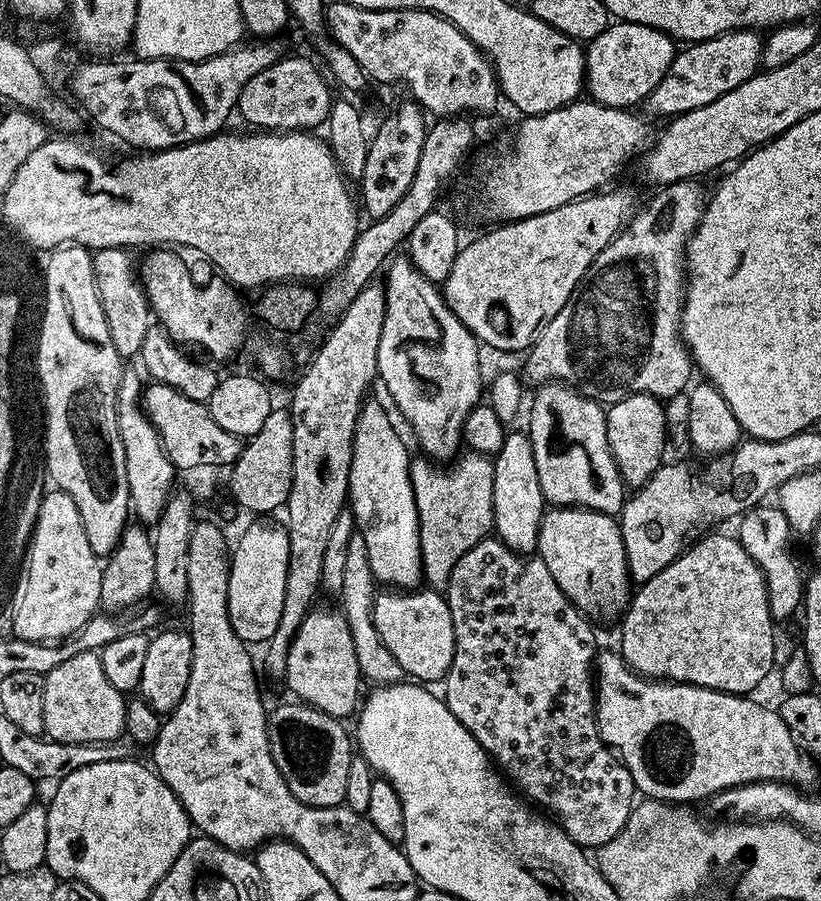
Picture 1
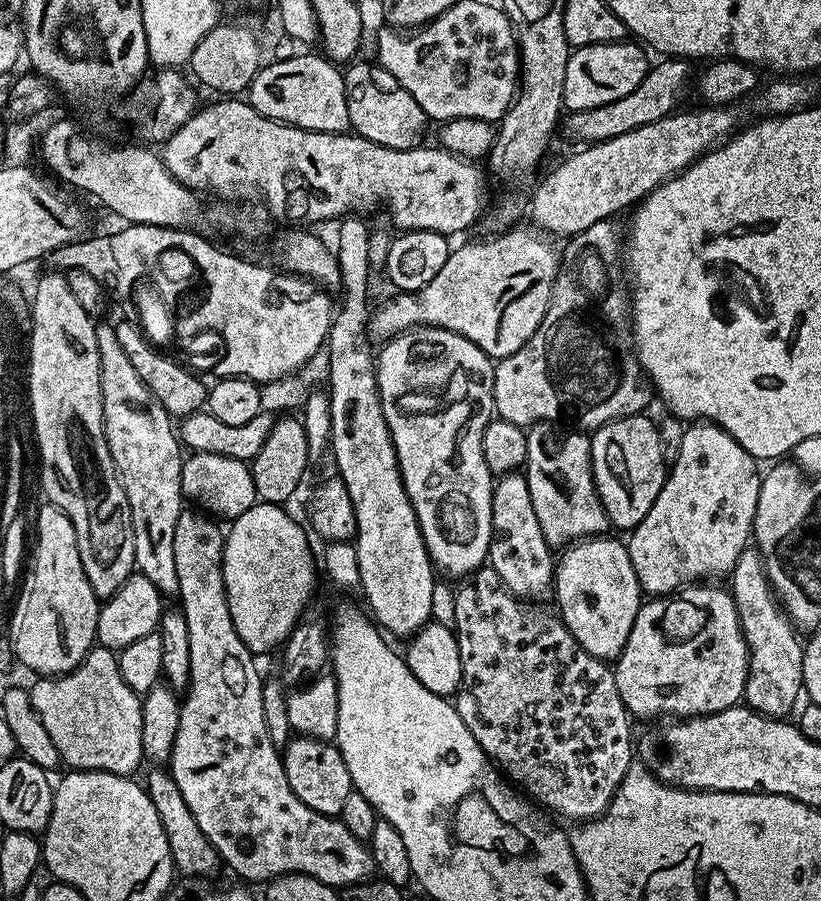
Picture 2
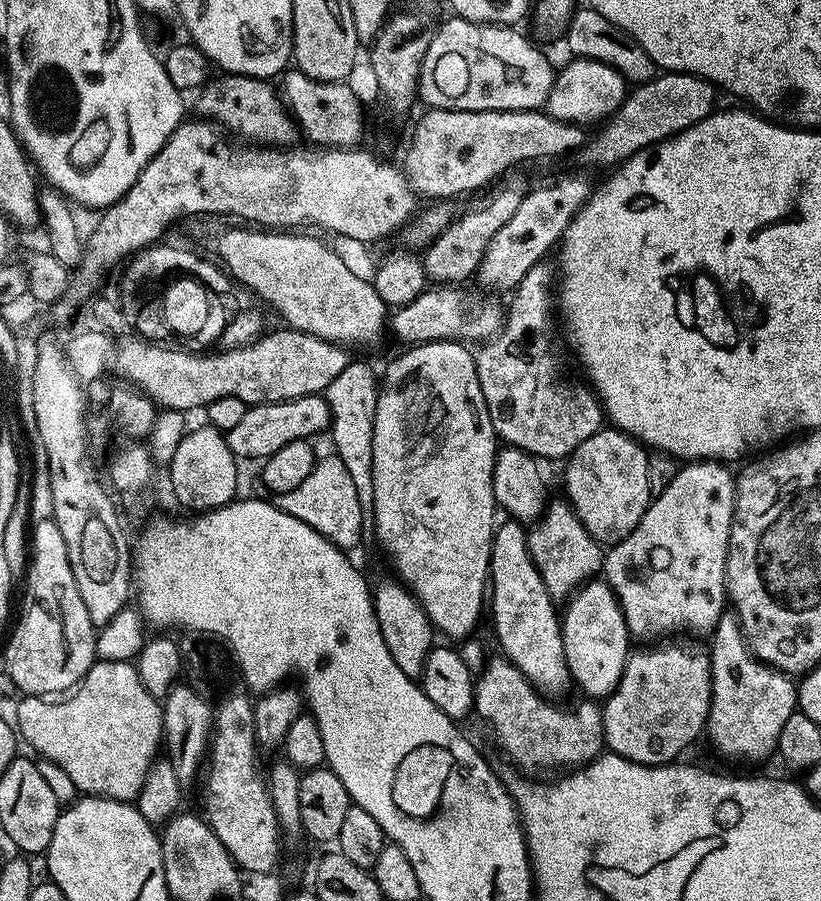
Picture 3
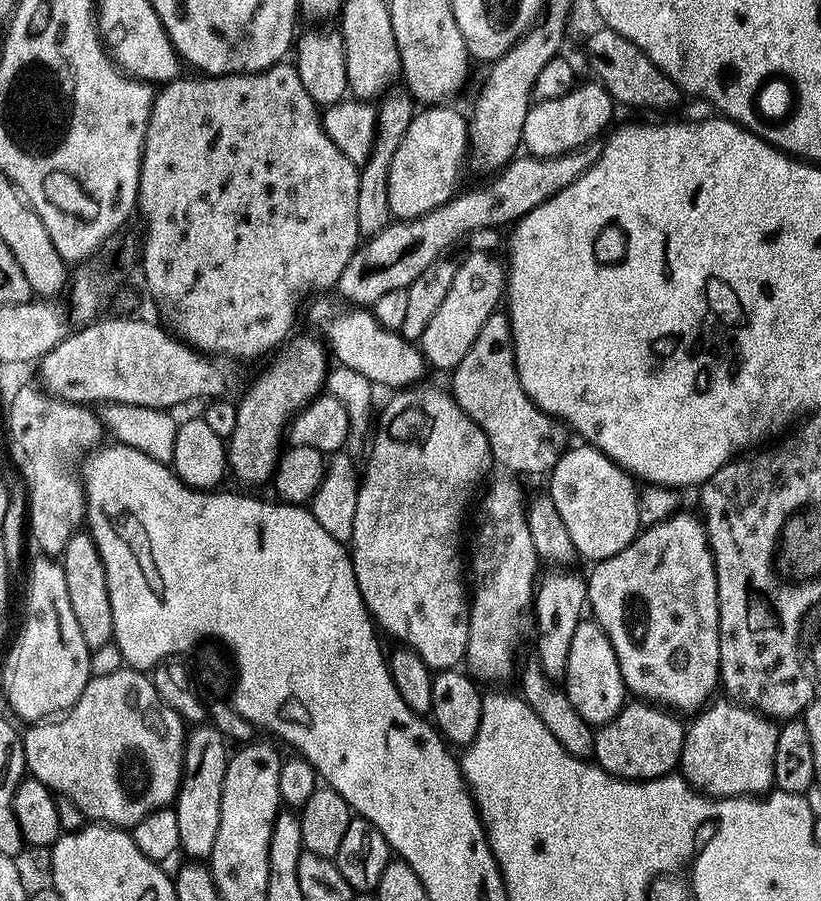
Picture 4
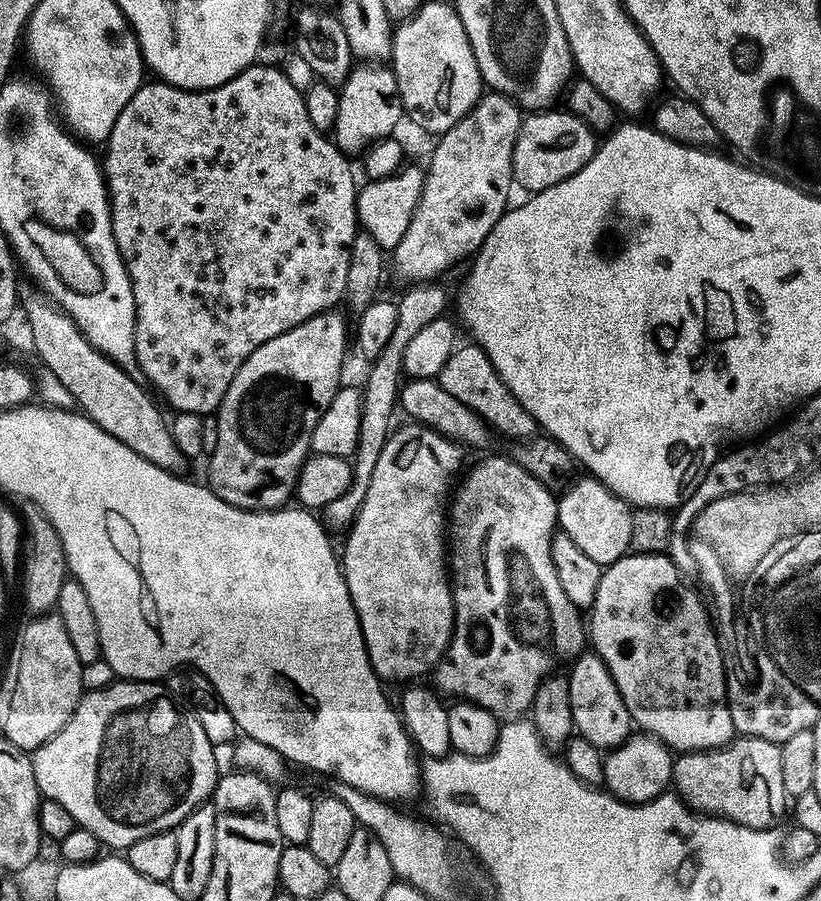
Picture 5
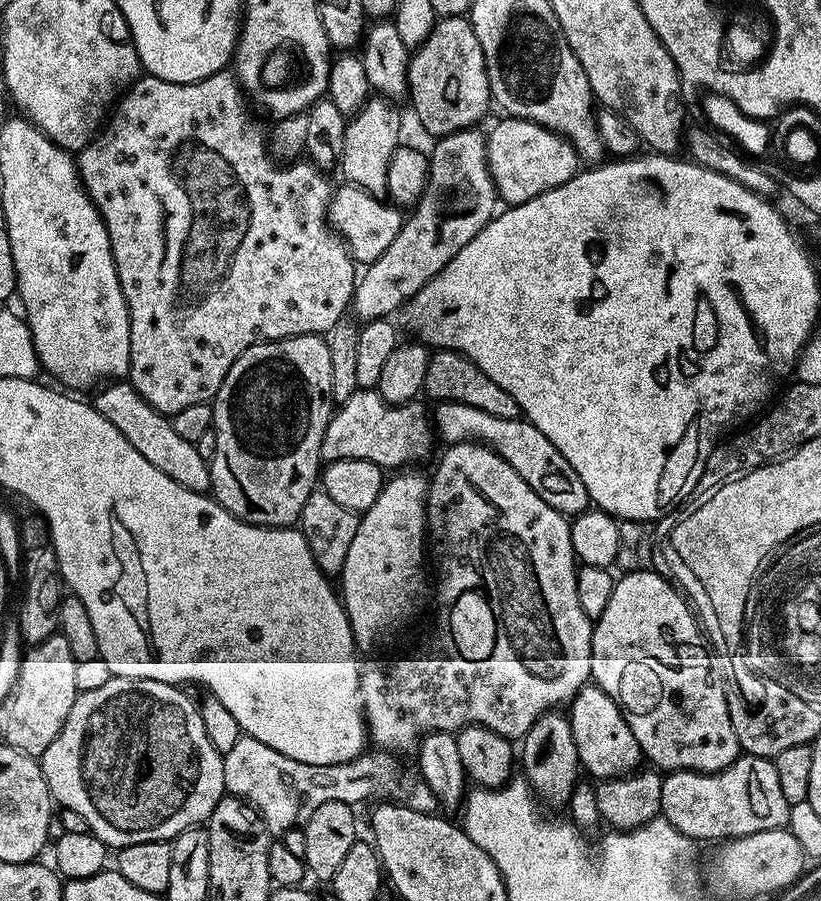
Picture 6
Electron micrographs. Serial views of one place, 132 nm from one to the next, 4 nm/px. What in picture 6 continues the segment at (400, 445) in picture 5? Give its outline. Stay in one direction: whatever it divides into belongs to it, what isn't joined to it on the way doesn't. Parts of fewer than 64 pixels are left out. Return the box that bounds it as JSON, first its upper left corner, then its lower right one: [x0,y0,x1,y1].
[342,470,430,653]

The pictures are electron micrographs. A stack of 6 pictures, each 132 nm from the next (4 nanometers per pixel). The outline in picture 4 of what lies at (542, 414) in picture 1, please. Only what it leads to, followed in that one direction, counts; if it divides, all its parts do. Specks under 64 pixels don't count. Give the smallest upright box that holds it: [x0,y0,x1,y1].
[532,570,588,681]

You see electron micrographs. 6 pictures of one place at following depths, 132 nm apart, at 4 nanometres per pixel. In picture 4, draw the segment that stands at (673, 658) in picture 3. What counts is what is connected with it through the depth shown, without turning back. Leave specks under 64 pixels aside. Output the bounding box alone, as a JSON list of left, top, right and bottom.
[592,702,685,780]

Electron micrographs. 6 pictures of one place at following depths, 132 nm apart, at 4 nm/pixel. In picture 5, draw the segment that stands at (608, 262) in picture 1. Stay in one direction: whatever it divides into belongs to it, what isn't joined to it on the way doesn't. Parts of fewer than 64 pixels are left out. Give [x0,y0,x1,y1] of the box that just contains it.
[438,343,538,438]

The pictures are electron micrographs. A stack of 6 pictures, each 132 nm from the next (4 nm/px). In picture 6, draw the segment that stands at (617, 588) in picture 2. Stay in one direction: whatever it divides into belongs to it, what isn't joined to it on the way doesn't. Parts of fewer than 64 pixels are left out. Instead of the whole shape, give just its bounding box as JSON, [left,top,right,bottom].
[570,682,642,778]

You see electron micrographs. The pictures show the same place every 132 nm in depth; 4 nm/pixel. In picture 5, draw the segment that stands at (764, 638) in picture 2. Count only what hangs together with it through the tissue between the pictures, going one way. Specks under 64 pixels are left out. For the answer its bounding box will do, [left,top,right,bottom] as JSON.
[672,735,786,829]

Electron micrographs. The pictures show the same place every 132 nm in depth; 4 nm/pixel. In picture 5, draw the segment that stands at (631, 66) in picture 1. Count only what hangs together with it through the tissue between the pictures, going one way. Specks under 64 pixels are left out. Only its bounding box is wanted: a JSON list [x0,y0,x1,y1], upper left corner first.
[512,110,598,194]

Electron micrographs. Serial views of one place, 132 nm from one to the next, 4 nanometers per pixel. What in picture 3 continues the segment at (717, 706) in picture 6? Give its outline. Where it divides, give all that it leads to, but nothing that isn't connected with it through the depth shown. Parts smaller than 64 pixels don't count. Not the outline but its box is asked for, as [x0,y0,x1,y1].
[602,460,736,642]

